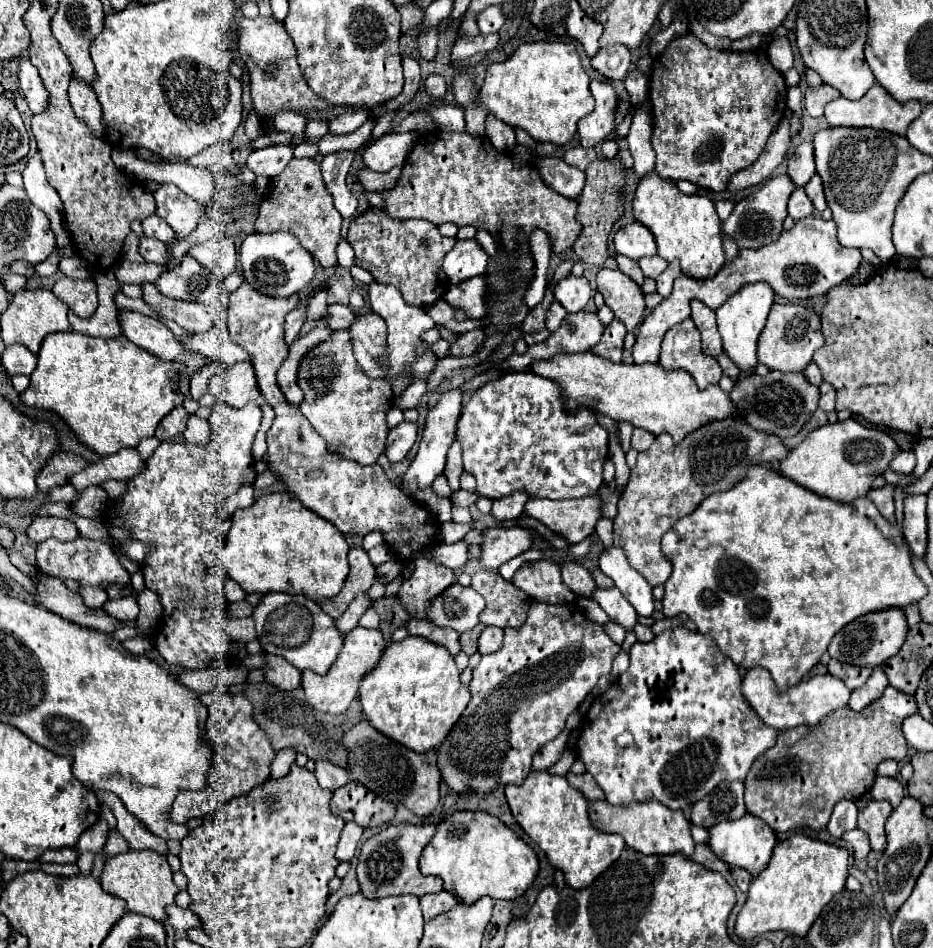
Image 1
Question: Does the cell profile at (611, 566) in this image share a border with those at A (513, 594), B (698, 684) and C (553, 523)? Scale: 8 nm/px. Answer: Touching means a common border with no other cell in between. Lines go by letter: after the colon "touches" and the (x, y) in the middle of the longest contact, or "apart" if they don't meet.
A: apart
B: apart
C: apart

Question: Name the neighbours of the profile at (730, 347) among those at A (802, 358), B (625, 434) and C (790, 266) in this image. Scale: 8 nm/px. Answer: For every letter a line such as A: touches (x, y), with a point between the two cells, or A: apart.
A: touches (760, 332)
B: apart
C: touches (743, 285)

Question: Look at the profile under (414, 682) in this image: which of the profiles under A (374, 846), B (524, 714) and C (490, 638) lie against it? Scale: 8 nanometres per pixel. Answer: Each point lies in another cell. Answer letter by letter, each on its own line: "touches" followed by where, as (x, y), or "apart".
A: apart
B: touches (458, 718)
C: apart

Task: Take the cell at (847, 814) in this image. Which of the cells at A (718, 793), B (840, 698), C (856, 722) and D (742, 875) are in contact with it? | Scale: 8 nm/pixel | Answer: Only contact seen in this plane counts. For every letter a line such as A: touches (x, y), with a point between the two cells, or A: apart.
A: apart
B: apart
C: touches (833, 809)
D: apart

